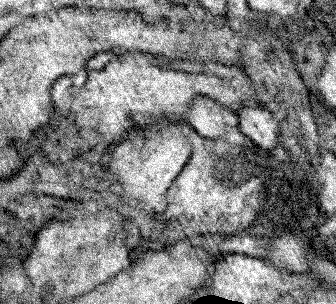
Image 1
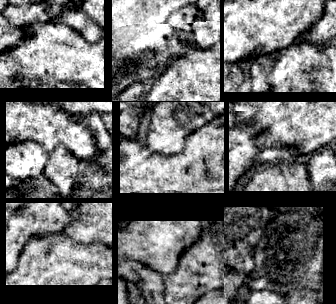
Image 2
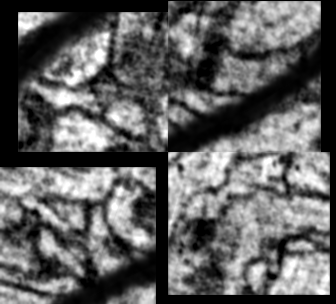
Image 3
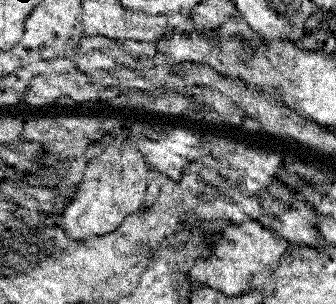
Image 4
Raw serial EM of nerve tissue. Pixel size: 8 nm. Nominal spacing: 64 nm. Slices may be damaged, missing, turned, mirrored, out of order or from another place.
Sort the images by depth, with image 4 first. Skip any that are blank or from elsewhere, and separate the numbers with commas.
4, 3, 1, 2

